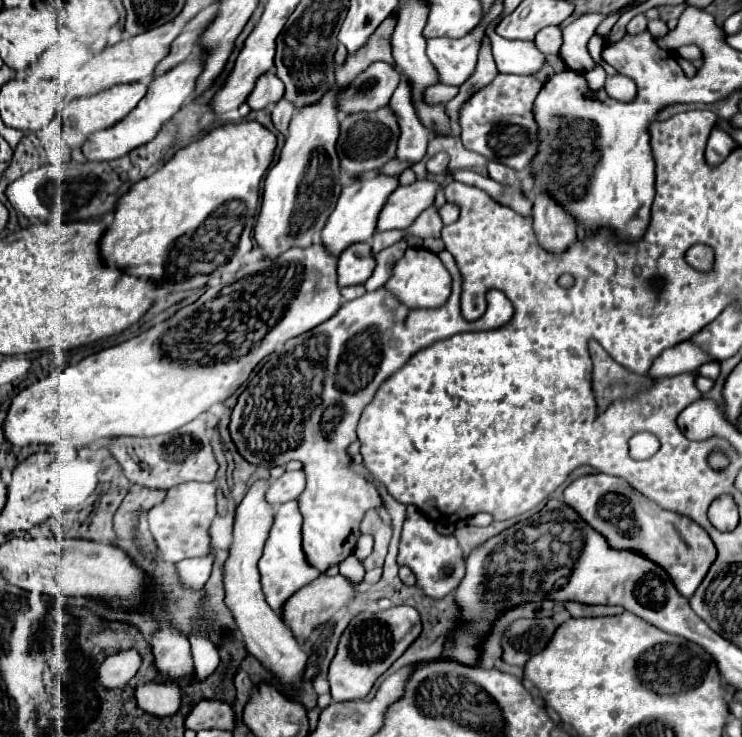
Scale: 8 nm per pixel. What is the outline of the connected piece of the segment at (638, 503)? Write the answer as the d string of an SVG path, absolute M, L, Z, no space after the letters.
M604 473L579 477L564 490L564 502L576 509L580 517L584 517L584 521L588 521L596 531L604 533L612 547L640 549L640 553L652 557L652 561L658 561L658 565L664 565L676 589L680 589L684 597L694 595L694 591L698 589L716 559L716 545L700 525L696 525L694 521L690 525L690 519L684 515L664 509L660 511L654 501L646 499L642 493L632 489L622 477Z

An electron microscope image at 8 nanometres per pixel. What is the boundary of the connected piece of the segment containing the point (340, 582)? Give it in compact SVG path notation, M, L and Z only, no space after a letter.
M320 575L318 579L314 579L312 583L308 583L306 587L302 587L298 593L292 595L292 601L288 601L284 605L284 613L282 613L282 619L290 625L292 633L296 637L304 637L308 639L312 629L316 629L318 625L330 621L340 609L346 609L348 603L356 597L358 593L358 585L354 585L352 581L348 581L344 575L334 575L334 577L326 577L326 575Z

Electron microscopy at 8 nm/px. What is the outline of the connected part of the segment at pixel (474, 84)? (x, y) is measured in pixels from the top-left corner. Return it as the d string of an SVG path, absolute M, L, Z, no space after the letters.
M484 37L484 43L482 43L482 49L480 49L480 57L478 57L478 65L474 69L474 73L460 85L460 91L458 95L446 103L446 111L448 115L452 117L452 121L456 121L456 113L460 111L460 105L480 87L488 85L488 81L492 81L494 77L498 75L498 69L496 69L496 61L492 57L492 43L490 43L490 37Z

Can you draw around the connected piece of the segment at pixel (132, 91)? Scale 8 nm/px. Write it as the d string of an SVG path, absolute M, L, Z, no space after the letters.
M122 83L122 85L114 85L112 89L104 89L100 93L94 93L94 95L70 99L66 103L66 107L60 111L64 141L68 143L68 147L80 147L86 141L86 137L92 135L94 131L108 129L108 127L116 125L118 121L122 121L138 105L138 101L144 95L146 95L144 83Z

